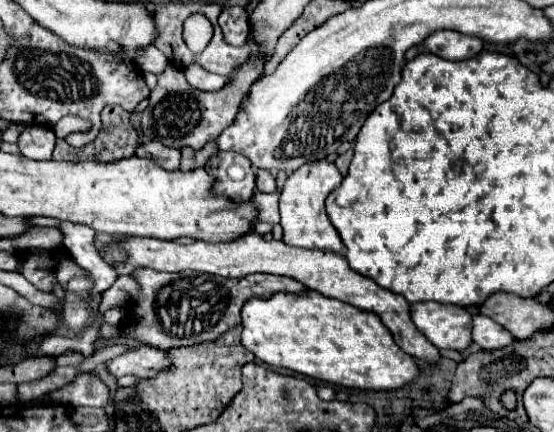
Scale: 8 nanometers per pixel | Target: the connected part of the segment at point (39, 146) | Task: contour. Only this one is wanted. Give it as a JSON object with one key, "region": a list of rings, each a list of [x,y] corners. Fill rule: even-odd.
{"region":[[[39,124],[27,126],[21,132],[17,146],[19,146],[19,150],[25,158],[51,160],[51,154],[53,154],[53,148],[55,148],[55,134],[47,126],[39,126]]]}

